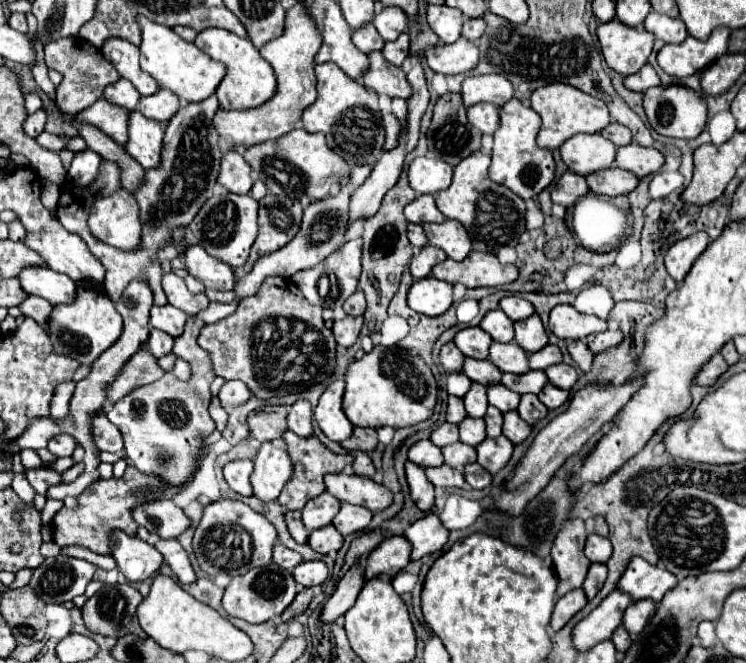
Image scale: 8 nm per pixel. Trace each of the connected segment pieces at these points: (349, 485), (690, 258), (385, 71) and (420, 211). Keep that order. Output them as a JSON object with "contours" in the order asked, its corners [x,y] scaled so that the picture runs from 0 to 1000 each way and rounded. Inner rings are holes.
{"contours":[[[[441,715],[436,718],[436,739],[457,757],[481,760],[497,772],[516,769],[527,757],[527,745],[513,730],[479,715]]],[[[932,350],[929,356],[924,356],[897,374],[897,380],[891,383],[891,404],[905,419],[908,428],[916,425],[916,419],[926,407],[929,395],[948,374],[948,368],[950,368],[948,350]]],[[[495,78],[495,103],[481,124],[500,133],[505,142],[519,142],[524,148],[548,148],[551,142],[540,103],[519,97],[511,78]]],[[[578,293],[559,296],[554,305],[548,305],[548,311],[543,311],[540,320],[543,320],[543,329],[556,338],[597,332],[597,326],[588,320],[588,314],[583,308],[583,296],[578,296]]]]}

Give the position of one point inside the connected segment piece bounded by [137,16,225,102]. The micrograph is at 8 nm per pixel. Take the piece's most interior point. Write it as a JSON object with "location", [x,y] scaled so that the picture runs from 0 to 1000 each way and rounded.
{"location":[240,100]}

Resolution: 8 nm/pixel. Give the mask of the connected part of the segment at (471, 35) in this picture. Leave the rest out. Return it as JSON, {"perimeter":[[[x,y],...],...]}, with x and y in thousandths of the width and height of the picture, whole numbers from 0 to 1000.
{"perimeter":[[[639,27],[639,30],[623,30],[623,36],[621,36],[621,48],[618,48],[618,54],[621,57],[626,57],[626,60],[631,60],[631,63],[637,63],[639,60],[639,54],[645,54],[650,48],[650,30],[647,27]]]}

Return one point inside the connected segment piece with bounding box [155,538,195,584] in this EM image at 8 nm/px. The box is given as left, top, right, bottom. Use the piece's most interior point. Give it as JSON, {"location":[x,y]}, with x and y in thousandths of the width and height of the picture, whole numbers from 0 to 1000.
{"location":[235,839]}

